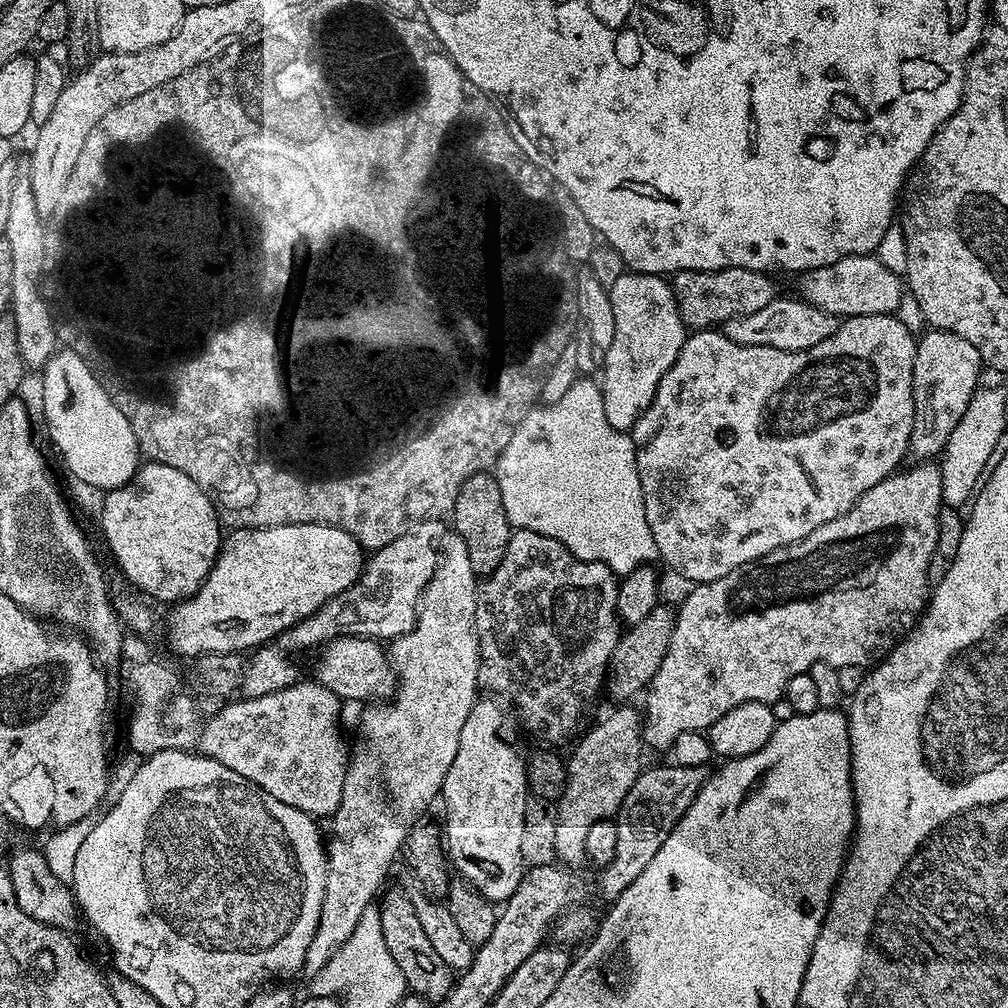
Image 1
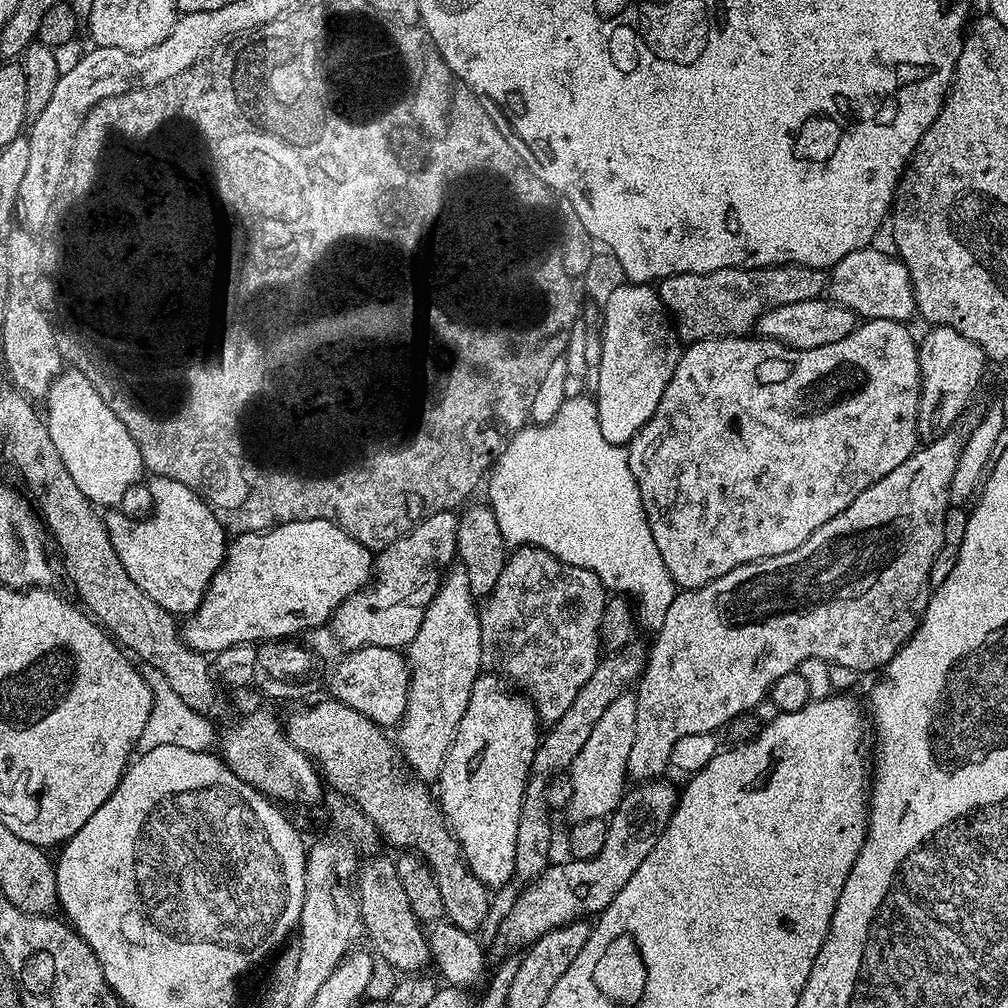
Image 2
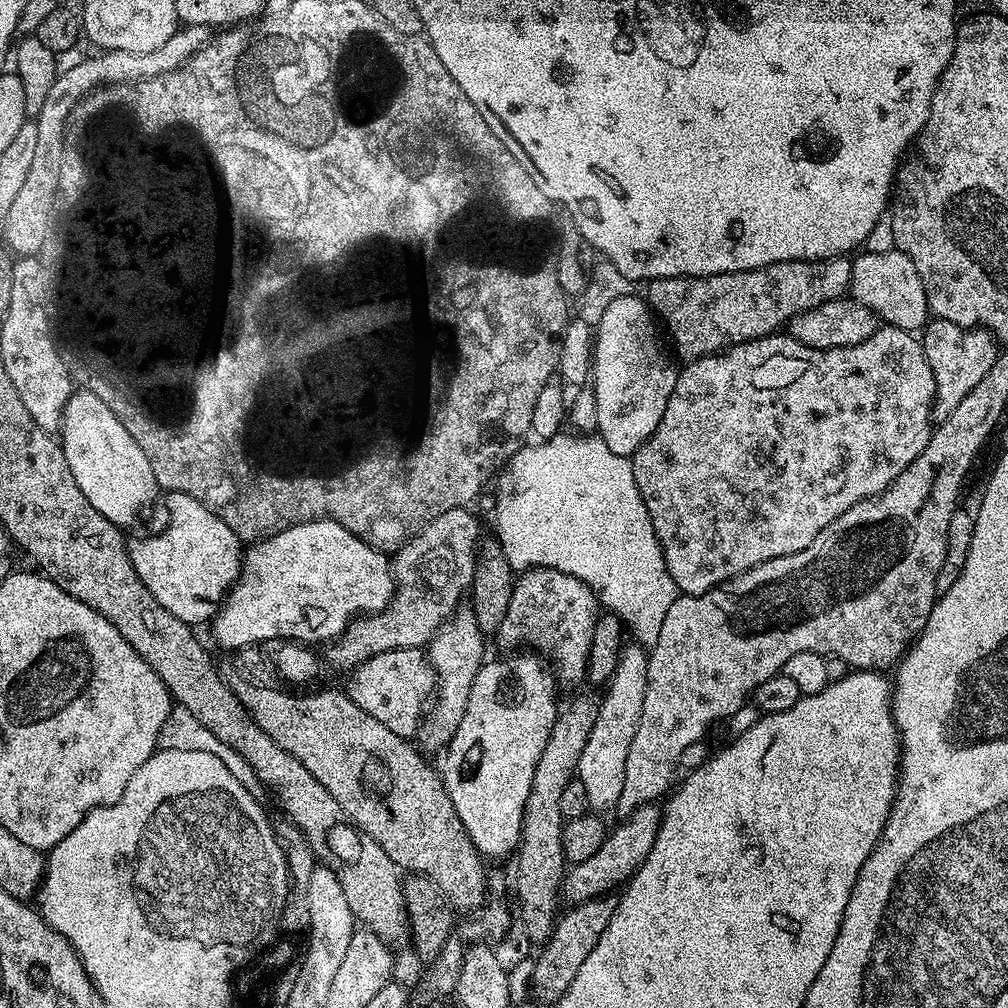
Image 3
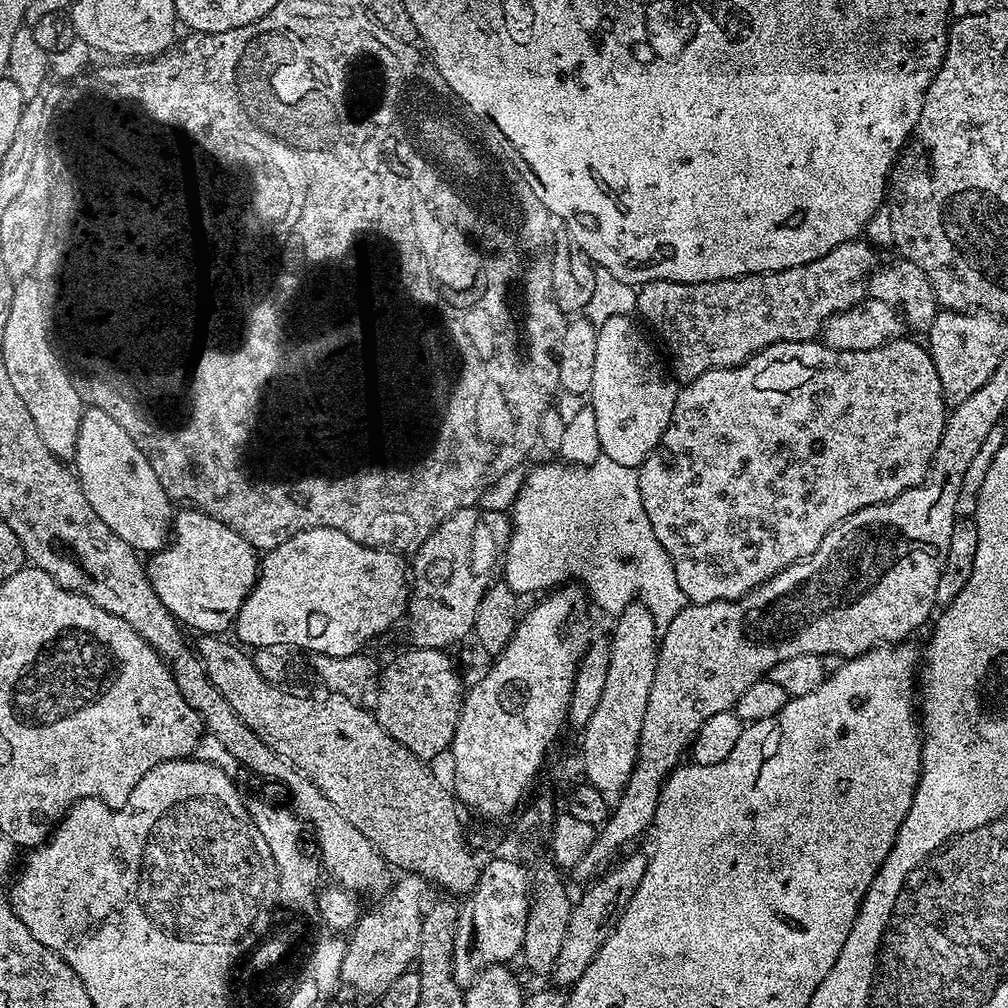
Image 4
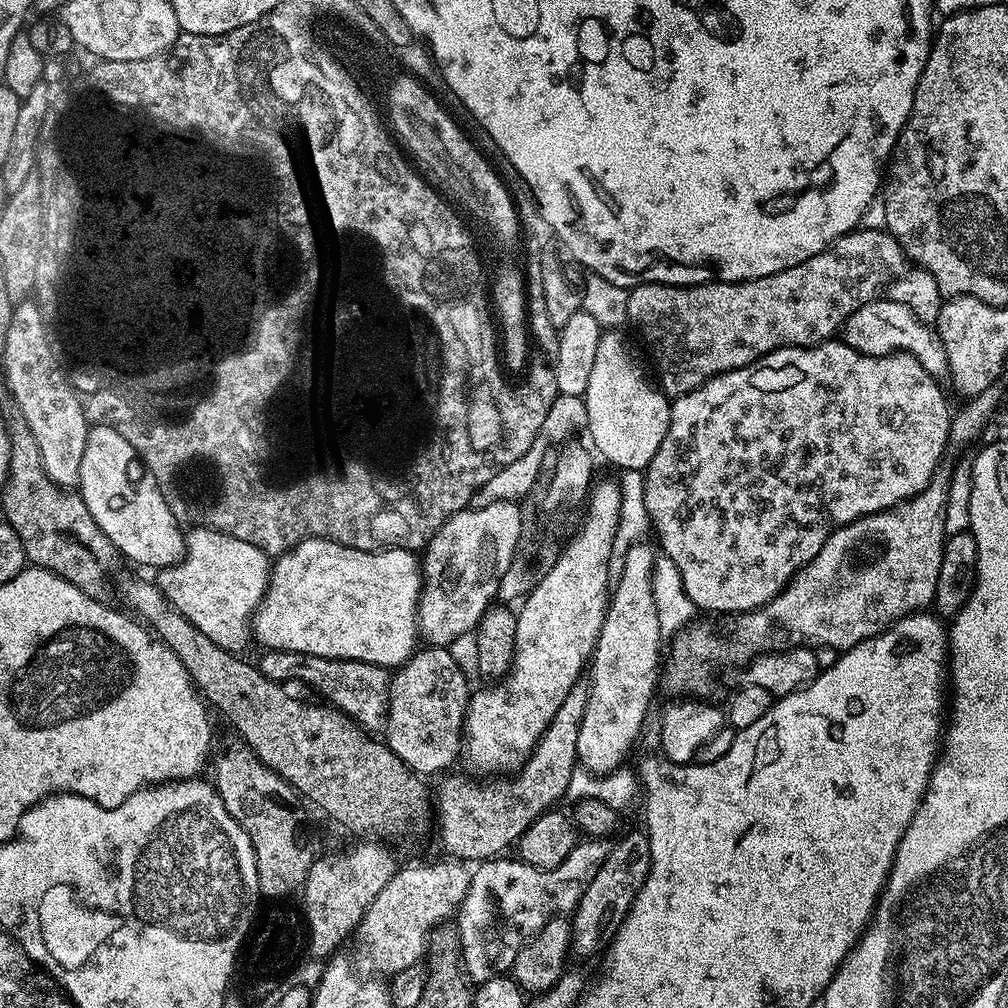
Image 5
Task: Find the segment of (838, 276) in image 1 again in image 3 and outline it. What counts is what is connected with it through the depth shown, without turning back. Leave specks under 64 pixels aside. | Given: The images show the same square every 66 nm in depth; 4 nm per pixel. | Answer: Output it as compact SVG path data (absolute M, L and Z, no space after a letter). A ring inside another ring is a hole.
M864 250L852 260L850 296L876 313L885 325L901 328L913 334L919 333L930 319L926 290L922 278L918 278L918 270L914 270L914 262L910 262L906 254L895 250L890 252Z

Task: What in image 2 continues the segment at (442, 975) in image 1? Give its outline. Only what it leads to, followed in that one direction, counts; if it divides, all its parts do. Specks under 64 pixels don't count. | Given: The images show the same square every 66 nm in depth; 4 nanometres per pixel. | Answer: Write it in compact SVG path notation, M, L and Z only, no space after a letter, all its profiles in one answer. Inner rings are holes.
M373 855L373 860L365 859L358 872L355 885L356 896L360 900L360 919L363 931L372 938L375 951L383 963L400 974L420 974L427 964L433 963L432 950L422 922L410 910L410 898L406 898L406 889L398 879L395 859Z

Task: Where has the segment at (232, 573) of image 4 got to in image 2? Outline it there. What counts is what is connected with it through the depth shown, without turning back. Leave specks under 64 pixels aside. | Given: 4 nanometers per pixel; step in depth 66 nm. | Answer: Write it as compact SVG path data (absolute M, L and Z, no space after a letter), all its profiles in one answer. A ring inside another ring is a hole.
M157 476L151 482L153 483L152 517L149 520L144 520L139 524L138 521L131 520L126 513L112 510L109 511L112 513L104 516L104 525L110 534L114 550L122 561L122 566L126 566L126 574L130 574L130 578L134 578L138 590L142 590L151 600L158 602L158 606L162 606L168 612L191 614L196 612L198 606L204 601L208 587L212 585L212 579L224 564L225 525L212 505L190 486L184 486L182 482L176 482L165 476Z

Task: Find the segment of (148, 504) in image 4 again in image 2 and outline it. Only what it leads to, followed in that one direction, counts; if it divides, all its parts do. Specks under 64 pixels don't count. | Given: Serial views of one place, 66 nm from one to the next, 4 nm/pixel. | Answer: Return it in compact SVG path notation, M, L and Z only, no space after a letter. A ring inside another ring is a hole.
M64 370L52 383L46 395L47 402L46 423L50 438L54 438L54 446L58 454L62 454L62 462L66 462L66 470L70 470L70 478L74 478L78 490L82 490L93 505L119 505L116 503L139 482L146 469L130 430L126 430L114 414L105 393L92 385L90 377Z

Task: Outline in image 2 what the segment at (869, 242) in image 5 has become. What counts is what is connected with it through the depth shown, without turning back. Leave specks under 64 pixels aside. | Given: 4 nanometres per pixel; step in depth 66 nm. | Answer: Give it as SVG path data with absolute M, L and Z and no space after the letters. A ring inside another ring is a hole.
M774 264L770 268L727 268L706 274L674 274L659 281L661 302L681 341L713 340L716 336L743 336L755 329L758 318L790 302L823 297L826 276L819 268Z

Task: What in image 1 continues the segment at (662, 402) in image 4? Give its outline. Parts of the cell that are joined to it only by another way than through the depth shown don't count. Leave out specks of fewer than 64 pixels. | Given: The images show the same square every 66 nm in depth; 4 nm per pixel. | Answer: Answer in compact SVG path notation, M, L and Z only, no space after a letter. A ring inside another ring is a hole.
M625 272L608 289L608 294L615 330L604 360L604 378L600 380L603 409L612 426L627 431L653 400L658 382L687 340L688 329L681 320L671 283L665 277Z

